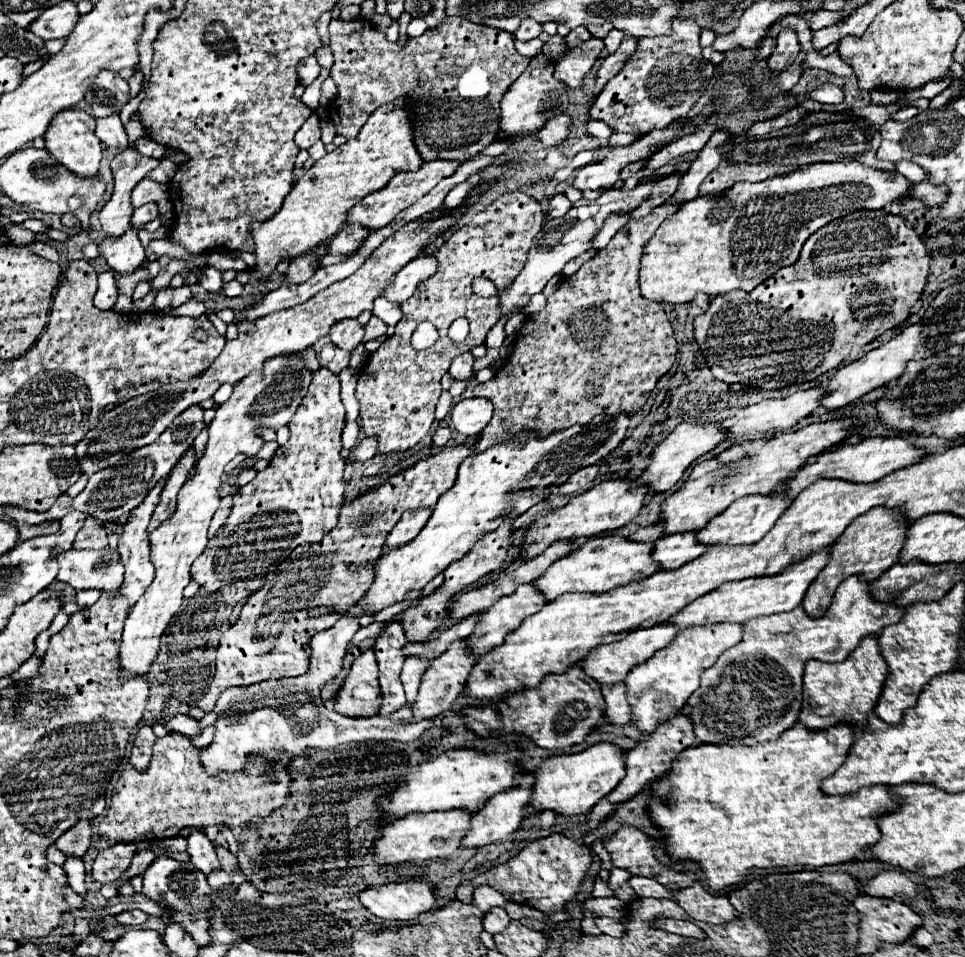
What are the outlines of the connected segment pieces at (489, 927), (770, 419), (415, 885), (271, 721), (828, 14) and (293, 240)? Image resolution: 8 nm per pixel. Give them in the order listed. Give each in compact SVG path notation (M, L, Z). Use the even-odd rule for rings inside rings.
M493 907L493 909L489 909L489 911L485 913L485 917L483 917L483 927L485 927L487 933L495 935L495 933L501 933L501 931L509 925L509 921L511 921L511 919L509 919L509 915L507 915L505 909Z
M817 385L817 387L811 387L807 391L795 391L787 397L781 397L781 399L763 399L755 405L749 405L745 409L739 409L737 415L733 417L727 417L721 427L725 427L729 431L727 437L733 437L733 439L739 439L743 435L765 435L765 433L771 433L771 431L789 431L793 429L795 423L799 423L801 419L809 417L813 411L817 411L821 407L821 399L825 397L825 387Z
M427 879L373 885L359 899L373 915L389 921L413 921L437 907L435 889Z
M345 615L331 629L317 633L311 639L311 667L301 677L285 677L263 681L251 687L225 689L215 705L215 711L219 713L219 719L215 721L217 733L213 737L213 743L201 753L201 763L209 775L215 775L219 771L239 771L245 767L245 757L249 753L265 753L269 759L291 759L295 755L301 755L305 747L331 749L344 743L360 743L365 740L411 743L419 739L421 733L433 725L433 721L415 721L409 707L401 707L389 717L369 718L344 717L323 707L319 689L335 675L339 675L343 667L343 655L347 653L347 645L357 629L359 619L349 619L349 615Z
M819 9L819 11L815 11L815 13L811 15L811 19L809 19L809 29L815 33L815 31L819 31L819 29L823 29L823 27L835 25L839 19L841 19L841 15L833 13L833 11Z
M405 99L381 105L355 139L345 141L333 153L317 159L313 167L293 185L283 201L283 207L265 223L249 225L253 235L253 255L257 259L255 275L269 277L283 259L295 259L301 251L333 237L345 223L345 213L357 205L365 195L385 187L393 173L415 171L423 159L413 145L413 129L405 111Z

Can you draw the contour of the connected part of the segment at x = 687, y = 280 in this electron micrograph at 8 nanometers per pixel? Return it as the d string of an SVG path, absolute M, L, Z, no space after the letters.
M857 161L843 163L813 163L807 169L795 169L787 175L775 175L757 183L735 183L729 191L715 197L697 197L681 203L677 213L669 215L657 233L649 239L641 257L639 285L641 295L653 301L687 303L699 291L709 297L723 295L735 289L751 291L781 267L793 265L799 257L803 243L819 227L839 219L857 209L883 209L887 203L905 197L909 181L879 169L865 167Z

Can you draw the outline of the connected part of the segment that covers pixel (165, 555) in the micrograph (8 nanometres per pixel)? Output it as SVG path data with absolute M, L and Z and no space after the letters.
M299 355L289 357L273 357L265 363L263 371L251 373L241 383L233 387L233 395L217 407L217 415L213 423L209 425L209 441L205 445L203 455L199 457L197 465L193 467L193 475L183 483L179 495L177 495L177 507L169 519L165 519L151 535L151 557L155 565L155 579L147 587L147 591L141 595L141 599L129 609L121 651L119 651L119 675L121 679L127 679L129 673L135 673L143 677L151 663L155 661L159 653L159 639L165 633L167 625L171 623L173 615L179 611L183 603L183 589L191 581L191 565L205 549L209 537L207 527L213 517L213 513L219 507L219 495L217 489L221 485L221 475L225 465L237 455L257 455L257 451L263 447L263 437L257 435L257 427L269 427L279 429L287 425L299 407L301 399L307 393L307 387L311 383L311 371L303 367Z

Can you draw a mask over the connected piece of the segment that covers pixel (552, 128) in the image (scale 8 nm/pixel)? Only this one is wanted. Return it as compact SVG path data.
M557 115L553 119L549 119L539 131L537 131L537 139L545 145L545 147L553 147L559 145L561 141L567 139L569 135L569 125L573 123L573 119L569 115Z

